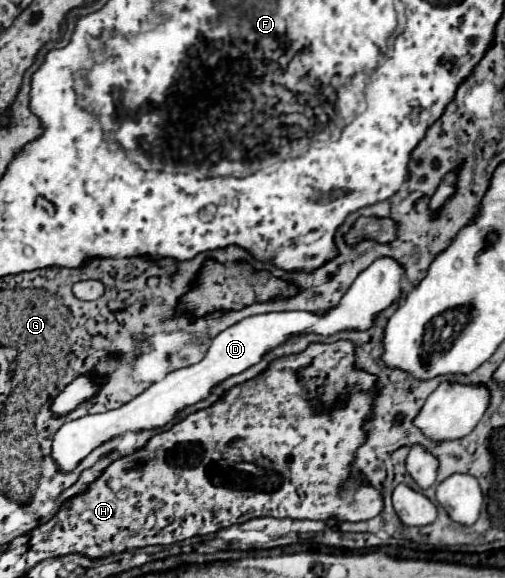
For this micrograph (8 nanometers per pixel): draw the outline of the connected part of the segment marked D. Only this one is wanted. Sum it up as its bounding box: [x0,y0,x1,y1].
[52,257,406,473]

